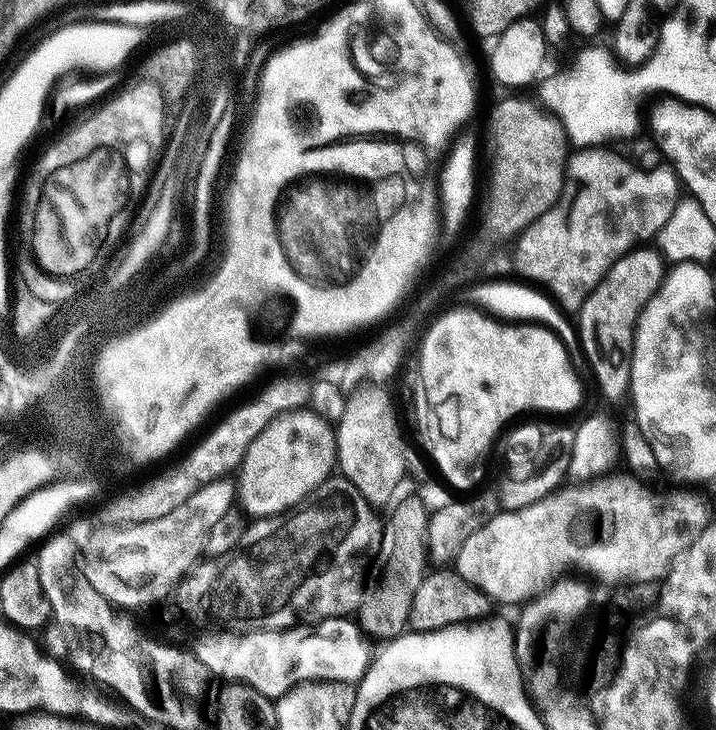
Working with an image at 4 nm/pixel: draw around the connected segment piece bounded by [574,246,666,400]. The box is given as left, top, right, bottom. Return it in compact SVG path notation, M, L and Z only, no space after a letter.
M641 246L627 252L594 286L594 290L580 307L574 320L578 333L578 343L583 359L588 359L588 368L600 387L600 392L608 400L625 399L632 379L632 347L636 323L650 298L662 286L666 271L666 260L655 247Z

